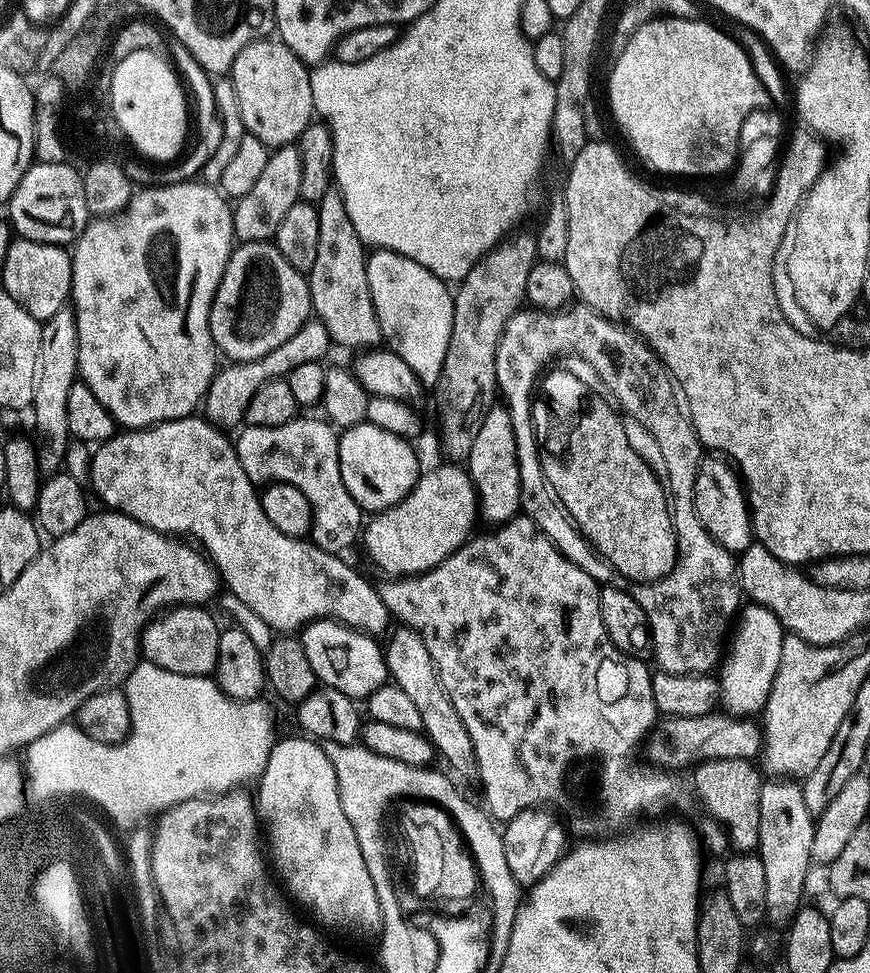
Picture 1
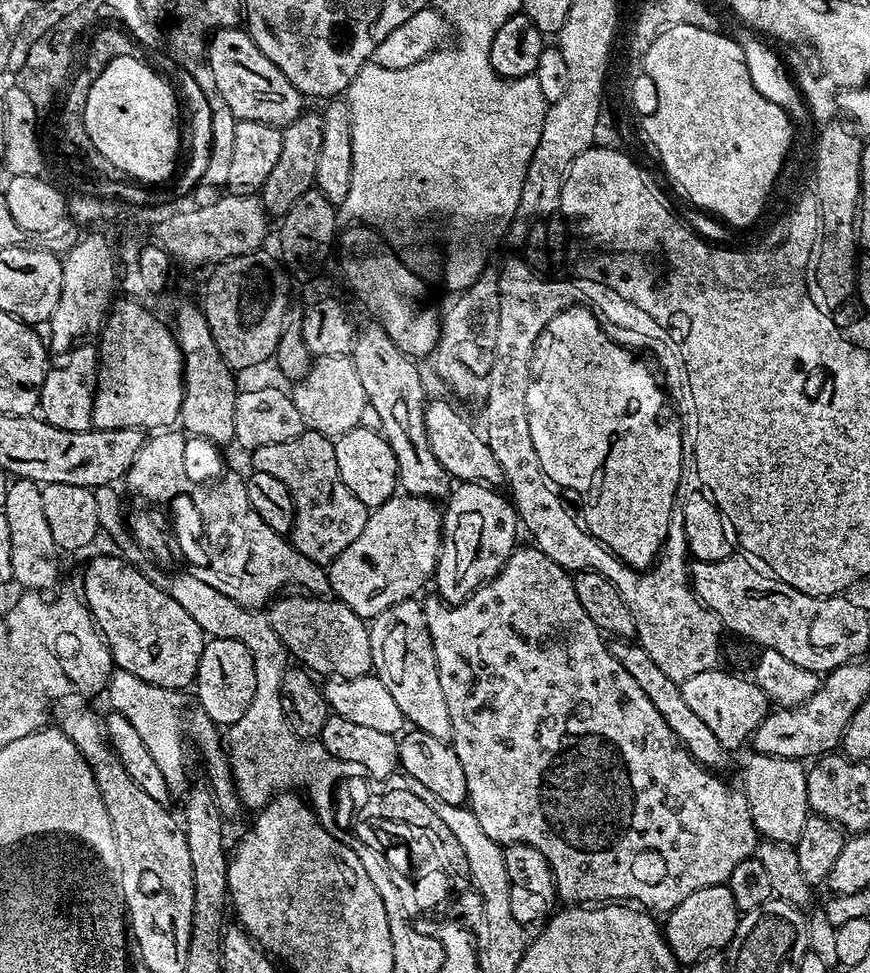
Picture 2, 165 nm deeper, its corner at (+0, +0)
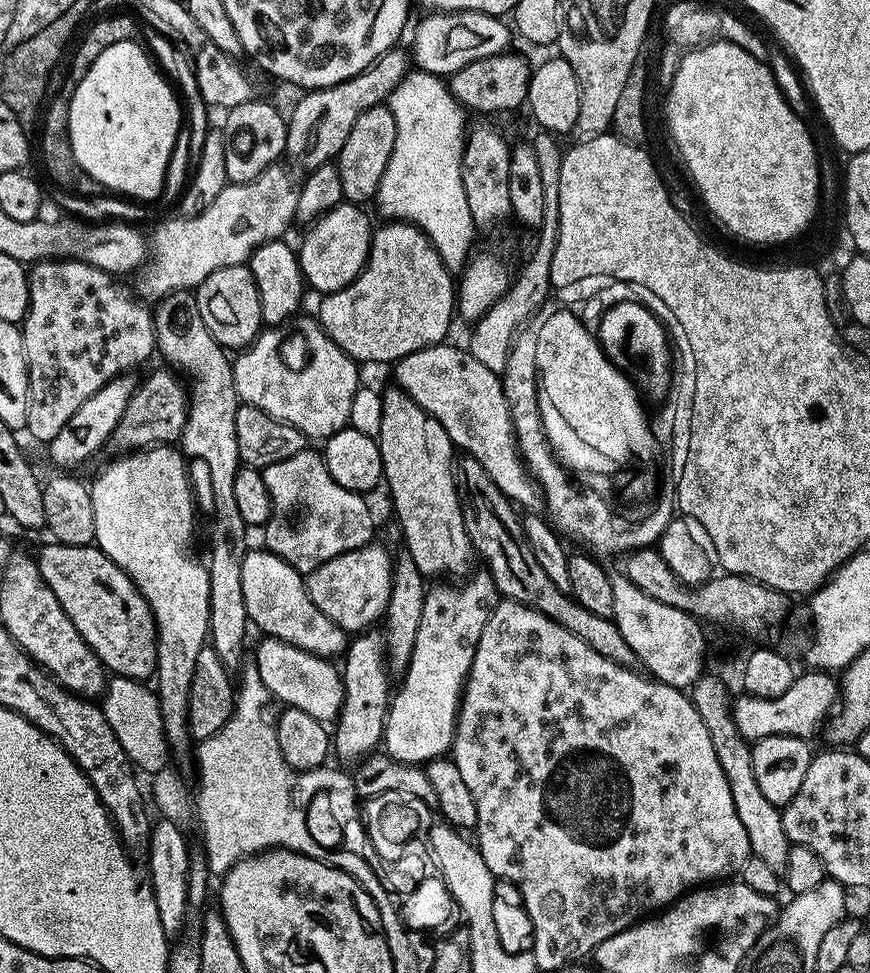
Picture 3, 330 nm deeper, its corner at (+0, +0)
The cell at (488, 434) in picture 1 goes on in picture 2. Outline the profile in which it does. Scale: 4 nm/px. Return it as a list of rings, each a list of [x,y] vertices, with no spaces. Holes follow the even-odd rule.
[[[457,483],[447,497],[442,512],[442,539],[440,557],[434,577],[435,595],[446,604],[463,604],[474,590],[500,573],[502,566],[518,547],[516,505],[503,491],[491,484]]]

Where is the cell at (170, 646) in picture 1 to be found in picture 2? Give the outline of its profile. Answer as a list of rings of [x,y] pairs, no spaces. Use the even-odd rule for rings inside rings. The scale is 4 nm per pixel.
[[[119,555],[96,556],[84,568],[84,592],[82,599],[90,610],[92,621],[100,629],[104,641],[112,655],[112,663],[119,671],[134,674],[134,678],[162,686],[164,689],[183,691],[189,689],[196,678],[198,662],[202,658],[202,650],[206,643],[204,631],[154,582],[150,582],[136,568],[129,566]]]

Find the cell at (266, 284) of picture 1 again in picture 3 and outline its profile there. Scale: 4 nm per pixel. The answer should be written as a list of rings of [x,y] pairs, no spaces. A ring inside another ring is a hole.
[[[247,263],[222,266],[222,270],[214,270],[214,274],[210,274],[210,278],[206,278],[195,289],[194,295],[198,310],[202,310],[202,322],[206,322],[206,330],[210,330],[210,334],[225,350],[247,348],[256,341],[265,327],[258,282],[254,282],[254,274],[248,269]]]

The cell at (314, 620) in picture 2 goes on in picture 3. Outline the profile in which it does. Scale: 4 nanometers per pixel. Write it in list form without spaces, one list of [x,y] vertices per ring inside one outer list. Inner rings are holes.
[[[261,550],[245,551],[242,562],[242,595],[246,597],[246,614],[253,625],[264,631],[265,637],[298,646],[315,656],[336,658],[347,649],[349,633],[344,632],[314,602],[308,593],[305,577],[291,568],[281,556]]]

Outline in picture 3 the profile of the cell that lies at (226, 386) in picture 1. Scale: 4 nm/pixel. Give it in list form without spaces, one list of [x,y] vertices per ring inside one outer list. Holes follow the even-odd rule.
[[[384,222],[381,228],[379,225],[379,227],[373,231],[372,245],[368,251],[368,260],[365,262],[364,269],[361,270],[360,276],[354,278],[354,282],[350,282],[342,290],[327,293],[321,300],[324,301],[320,304],[318,319],[324,333],[326,333],[344,353],[351,356],[353,360],[357,362],[363,362],[363,360],[365,360],[368,364],[384,364],[387,360],[389,360],[389,362],[395,362],[402,359],[406,354],[414,354],[423,348],[433,348],[436,344],[445,343],[447,336],[444,335],[447,334],[448,327],[452,324],[452,316],[454,320],[454,305],[458,300],[458,292],[454,287],[453,273],[448,271],[448,267],[442,262],[438,250],[434,250],[434,246],[428,240],[426,233],[421,232],[415,224],[409,224],[407,222]]]

